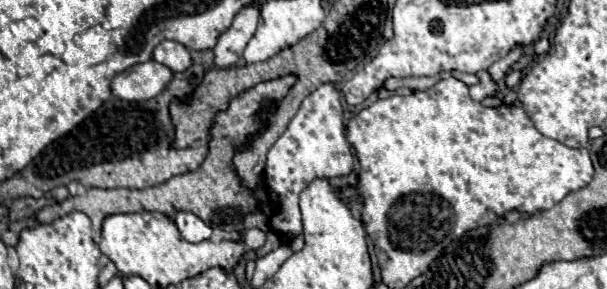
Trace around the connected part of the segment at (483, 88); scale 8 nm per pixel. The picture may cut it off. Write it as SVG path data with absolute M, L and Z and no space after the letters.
M486 70L478 72L477 77L479 78L478 85L470 87L470 93L472 93L474 101L481 102L482 99L486 99L486 97L496 93L497 84Z

